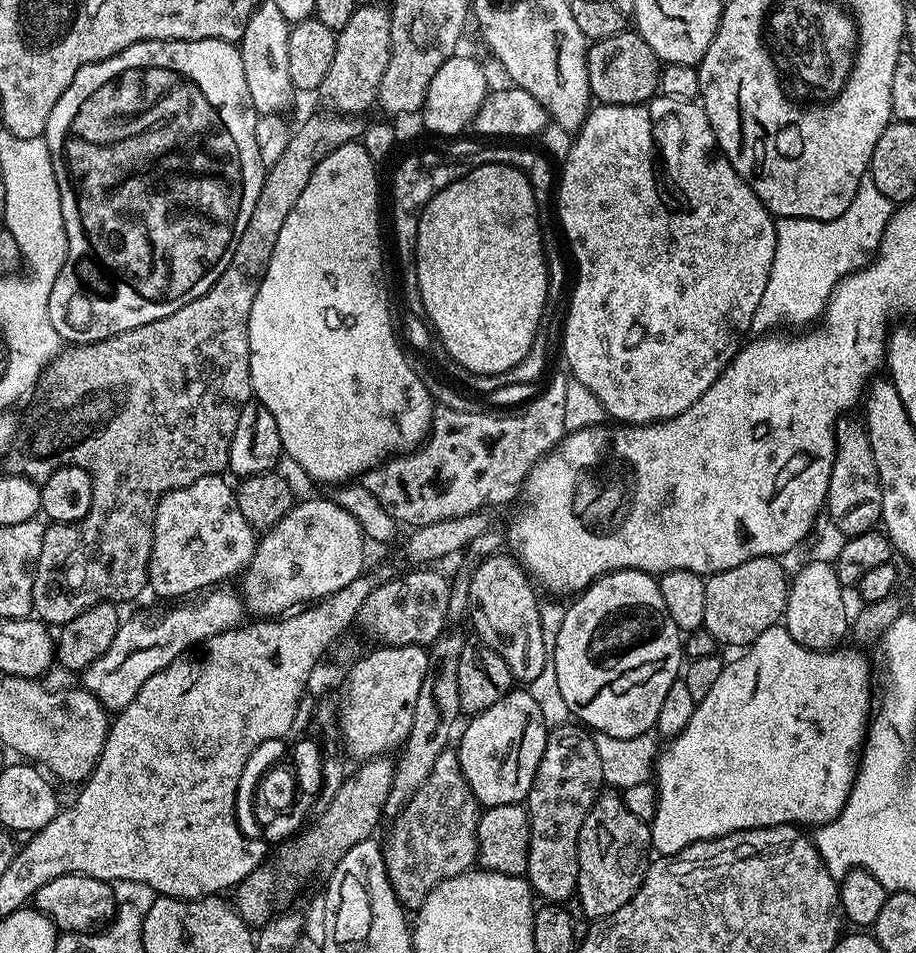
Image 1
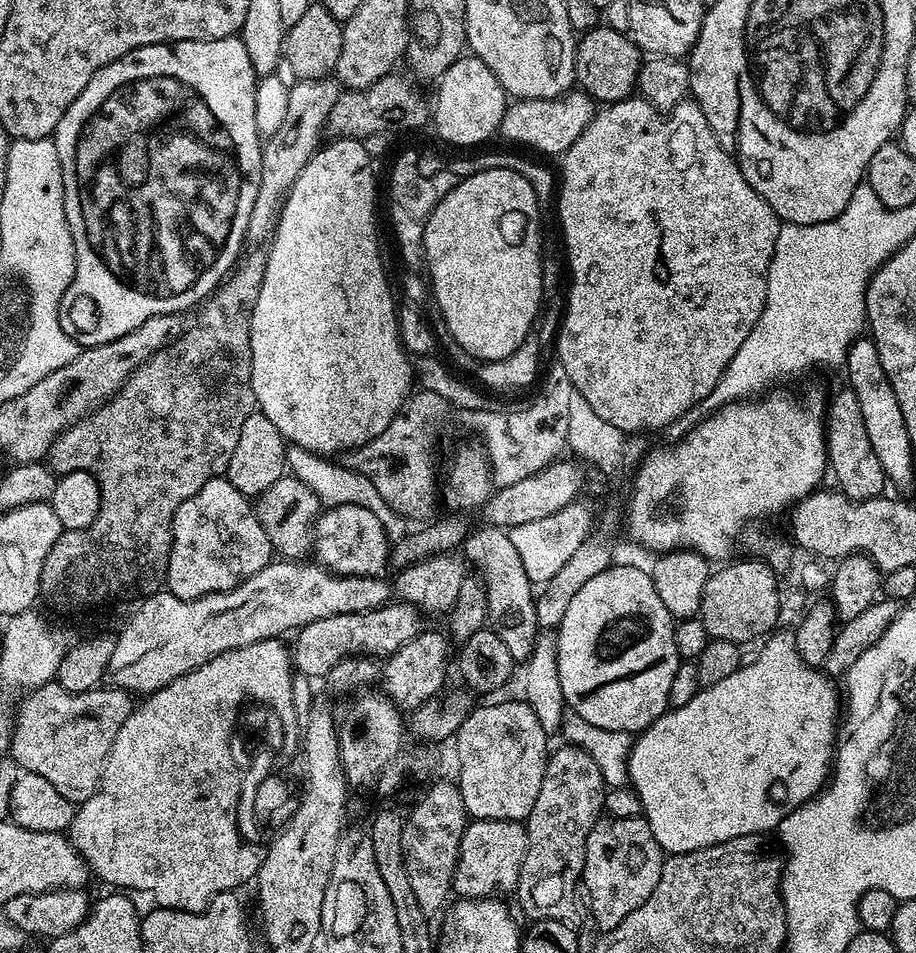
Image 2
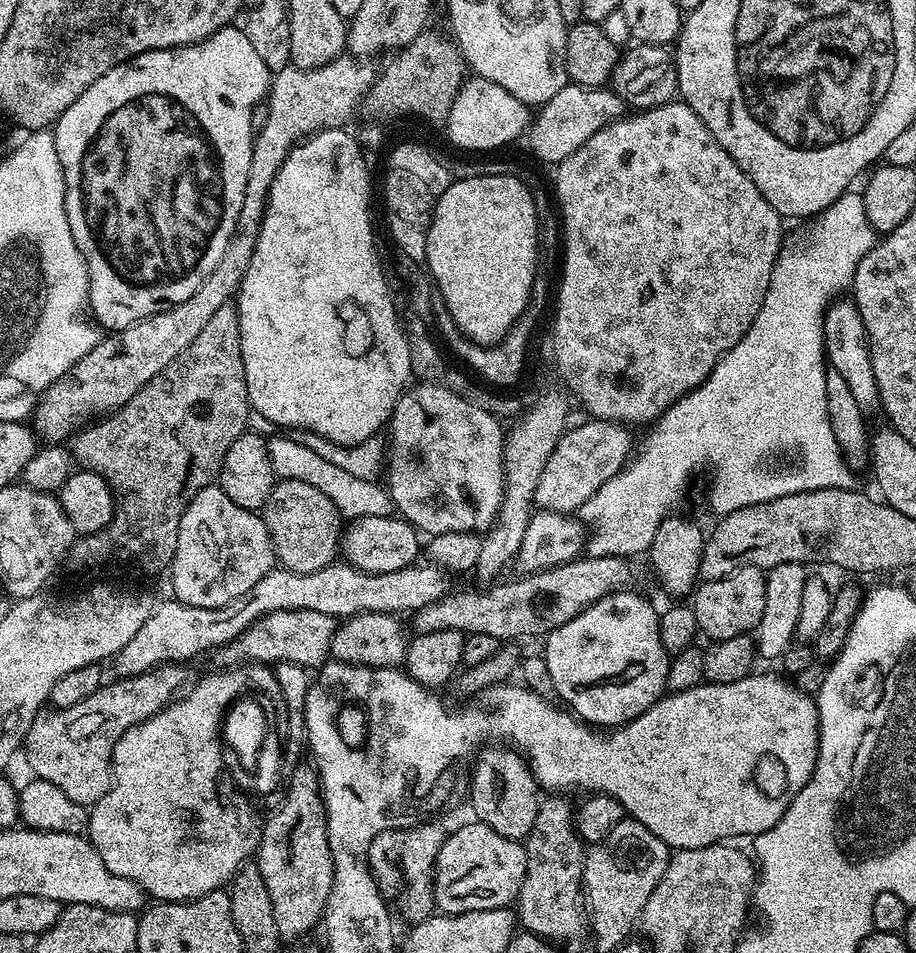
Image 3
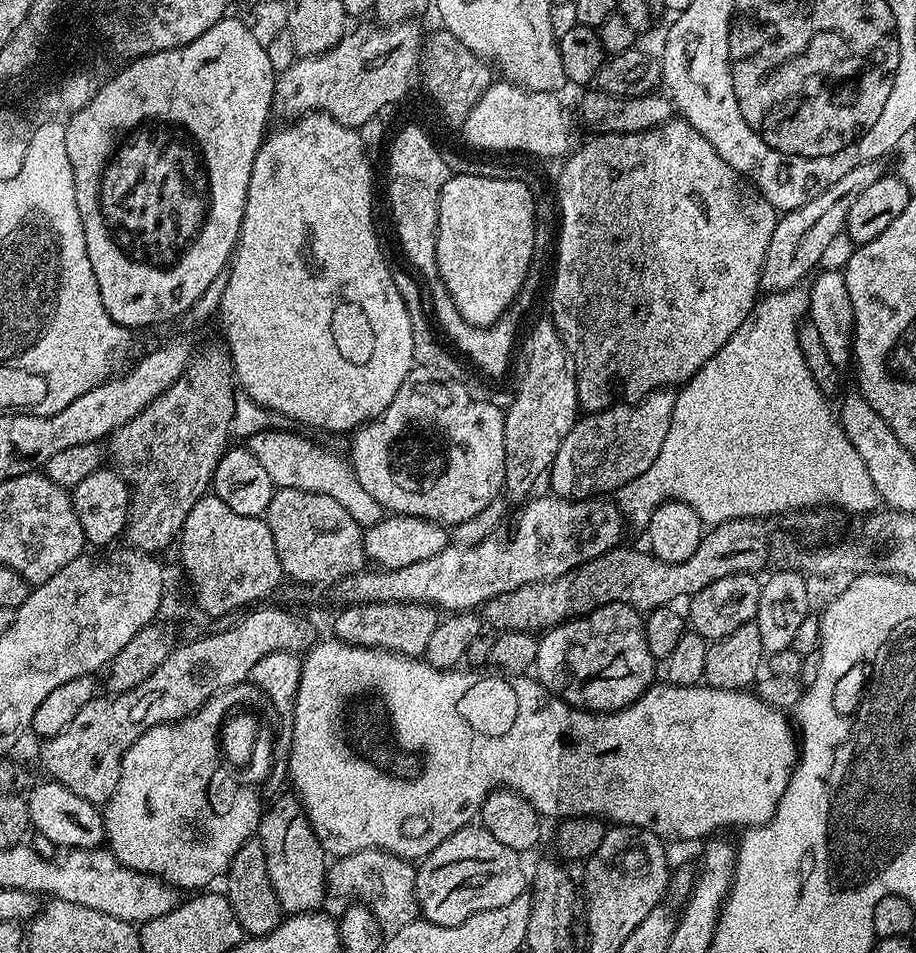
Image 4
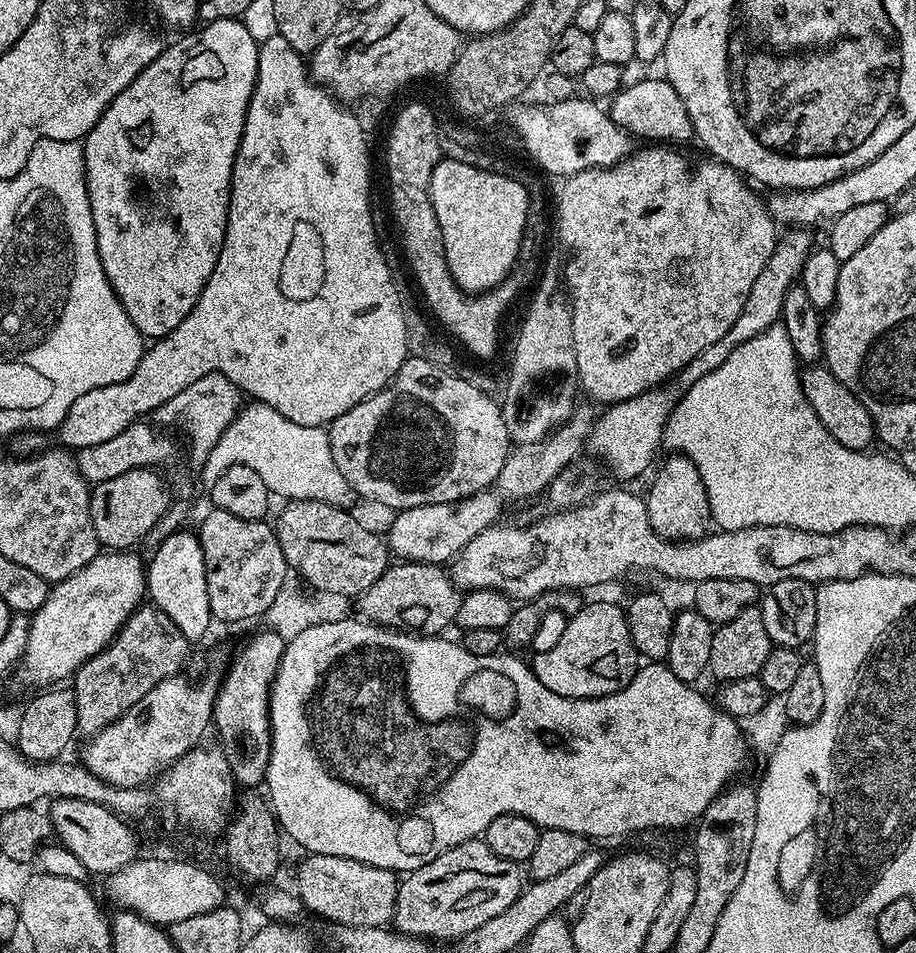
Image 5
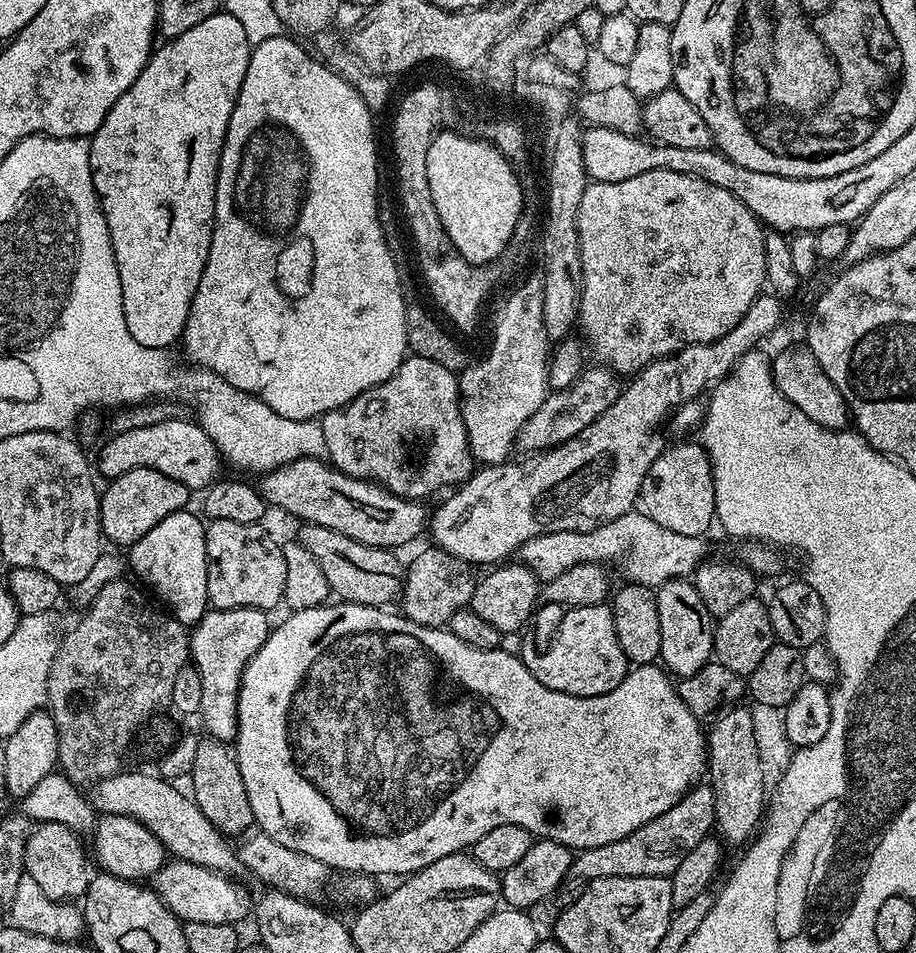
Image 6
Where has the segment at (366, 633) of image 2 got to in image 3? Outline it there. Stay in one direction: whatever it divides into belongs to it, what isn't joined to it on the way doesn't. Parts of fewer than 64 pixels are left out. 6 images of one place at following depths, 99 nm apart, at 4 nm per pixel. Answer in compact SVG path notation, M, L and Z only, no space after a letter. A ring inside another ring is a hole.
M590 556L571 560L568 564L559 564L556 568L546 568L531 574L521 575L521 580L512 580L509 584L493 583L485 592L451 591L441 600L430 602L430 606L422 606L411 617L410 628L417 636L434 634L434 630L458 630L465 634L477 632L490 634L498 642L516 642L519 636L547 637L555 628L561 628L570 618L582 614L594 602L598 602L609 592L619 592L627 589L632 580L632 568L627 559L622 556ZM280 610L255 620L245 632L238 634L228 644L223 644L218 649L221 665L240 666L245 662L263 662L268 666L277 664L297 664L309 670L316 670L329 659L332 650L332 639L336 633L337 617L322 614L319 610Z

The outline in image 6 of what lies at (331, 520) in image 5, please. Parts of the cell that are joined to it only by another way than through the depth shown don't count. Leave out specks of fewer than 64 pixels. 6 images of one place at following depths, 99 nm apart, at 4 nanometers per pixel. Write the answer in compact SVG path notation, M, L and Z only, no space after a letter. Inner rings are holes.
M307 522L301 523L298 541L314 556L322 568L331 591L341 601L350 604L371 604L388 606L397 599L402 588L402 564L396 561L397 553L387 548L375 548L363 544L338 530L318 526Z

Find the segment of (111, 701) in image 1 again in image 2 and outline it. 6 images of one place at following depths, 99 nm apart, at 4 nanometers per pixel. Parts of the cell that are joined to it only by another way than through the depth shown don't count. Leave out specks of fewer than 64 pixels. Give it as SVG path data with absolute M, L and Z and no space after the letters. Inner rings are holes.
M280 558L229 592L193 600L183 600L167 590L143 597L140 609L116 636L107 683L129 694L157 692L226 650L275 640L283 637L283 632L290 634L310 622L318 622L318 618L369 612L389 603L390 584L384 578L337 576L314 562L304 563L308 562Z

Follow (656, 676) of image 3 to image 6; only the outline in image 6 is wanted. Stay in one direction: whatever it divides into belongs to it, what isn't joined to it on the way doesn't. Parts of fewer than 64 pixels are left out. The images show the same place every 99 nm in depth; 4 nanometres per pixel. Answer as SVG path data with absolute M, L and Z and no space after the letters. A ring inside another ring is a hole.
M607 603L568 608L556 628L556 637L545 652L536 652L532 644L524 644L518 655L542 686L571 696L601 696L623 682L630 671L630 661L622 650L616 623Z

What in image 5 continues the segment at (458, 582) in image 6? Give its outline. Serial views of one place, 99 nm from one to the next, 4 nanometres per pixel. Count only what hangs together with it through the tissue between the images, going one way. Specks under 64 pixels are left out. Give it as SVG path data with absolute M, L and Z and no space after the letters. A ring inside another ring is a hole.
M396 562L385 570L374 586L370 586L370 590L359 596L359 615L386 628L439 637L455 625L461 599L461 589L441 565Z

